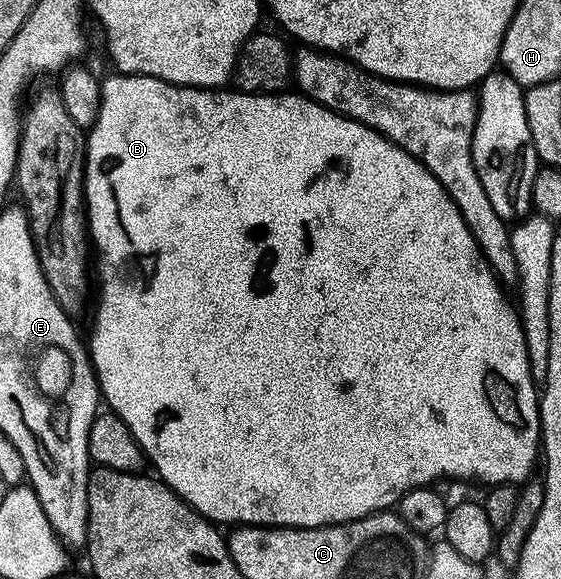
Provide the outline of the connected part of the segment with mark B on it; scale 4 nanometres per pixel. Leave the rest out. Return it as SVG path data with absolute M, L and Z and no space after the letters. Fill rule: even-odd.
M149 75L115 78L119 79L111 79L102 84L99 115L85 139L85 210L89 239L97 252L97 259L99 255L99 271L103 274L103 284L99 287L99 304L95 307L95 324L91 327L89 354L106 406L108 403L111 406L108 408L117 417L121 417L121 421L125 421L131 436L142 449L146 462L155 466L154 474L163 480L166 487L176 491L198 515L205 516L216 525L231 523L230 525L245 527L333 527L394 508L402 495L415 487L434 484L434 479L480 479L486 485L522 485L532 478L531 470L534 469L535 462L538 464L541 459L541 395L529 369L523 324L519 321L516 308L507 304L495 272L481 258L479 244L471 235L471 228L463 220L458 205L451 200L450 193L439 184L437 177L433 177L433 173L425 169L423 163L414 159L408 151L401 150L396 143L390 143L379 131L299 93L248 93L246 90L178 87L175 83L166 83Z

